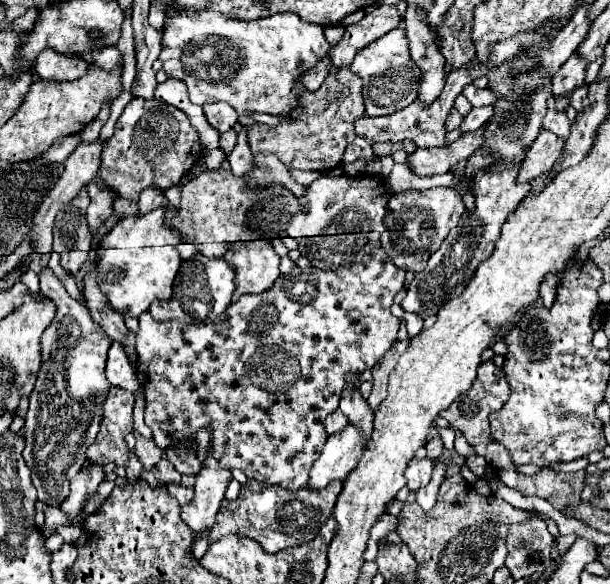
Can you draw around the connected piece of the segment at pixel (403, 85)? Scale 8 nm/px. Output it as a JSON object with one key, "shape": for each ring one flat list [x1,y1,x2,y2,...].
{"shape":[[393,29,381,39,375,39,369,47,357,51,351,63,351,71,363,79,365,113,369,117,391,115,393,111,401,111,403,107,407,107,417,99,417,91,421,85,421,71,417,71,417,65,409,55,405,29]]}

